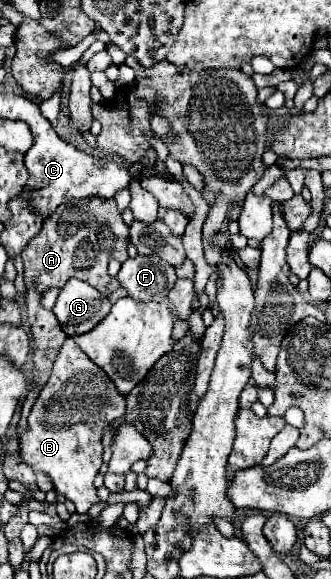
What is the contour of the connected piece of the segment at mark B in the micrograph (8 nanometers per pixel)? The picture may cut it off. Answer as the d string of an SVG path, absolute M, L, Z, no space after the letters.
M68 337L54 361L48 383L28 415L28 429L20 435L20 457L34 473L48 475L54 489L76 505L76 513L88 513L88 509L100 501L92 481L102 467L102 429L124 413L124 395L114 389L110 377Z

